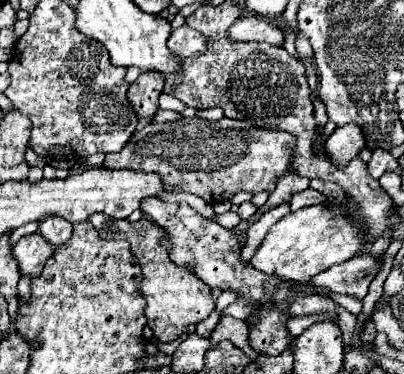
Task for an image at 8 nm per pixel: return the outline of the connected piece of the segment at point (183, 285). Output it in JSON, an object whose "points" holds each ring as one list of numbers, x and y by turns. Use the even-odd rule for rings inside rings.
{"points":[[95,212,89,218,89,222,97,228,97,232,105,240,127,240,131,244,131,252,137,258,143,272,141,292,147,300,147,308,145,308,147,324,151,326,157,340,173,342,181,338,181,334,187,332,189,324,197,324,205,320,215,310,211,288,207,288,207,284,203,284,197,276,193,276,193,272,187,272,185,268,179,268,177,264,171,262,169,258,171,244,167,240,167,232,159,224,145,218,137,222,117,220,117,218,111,220,103,212]]}

